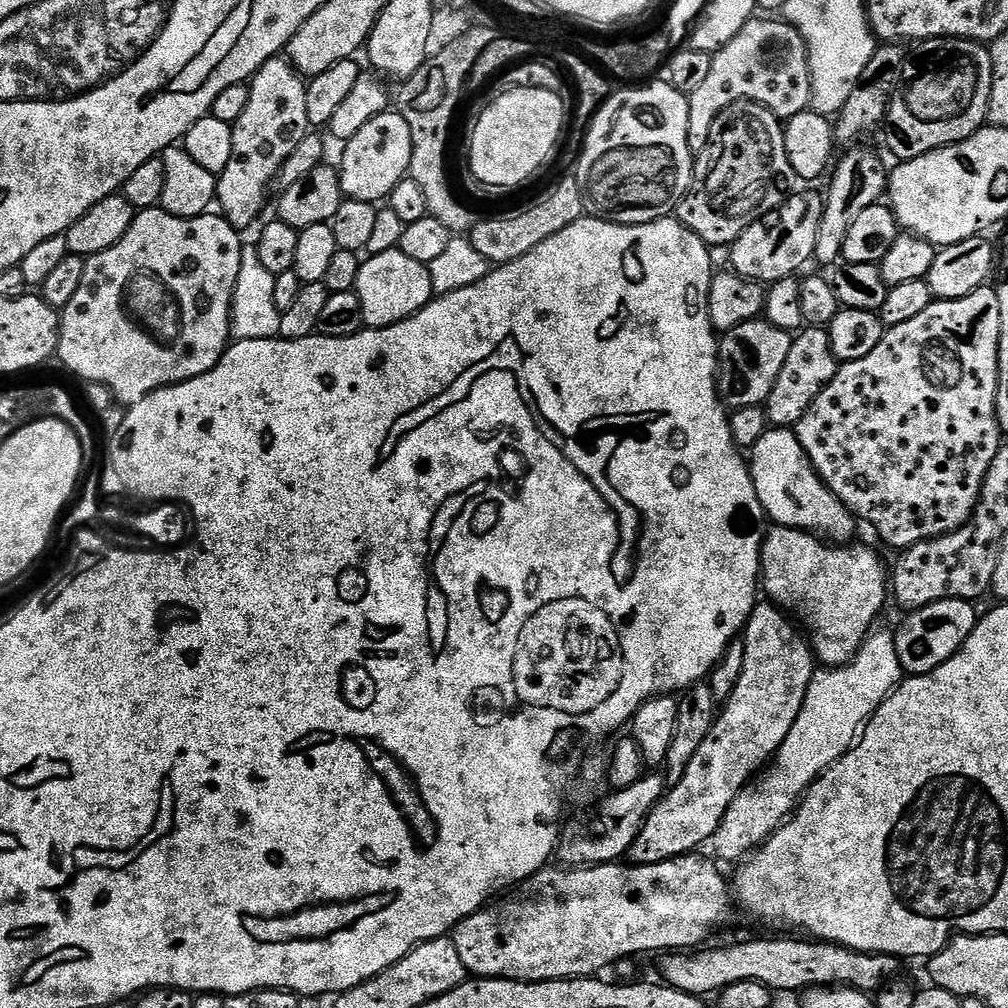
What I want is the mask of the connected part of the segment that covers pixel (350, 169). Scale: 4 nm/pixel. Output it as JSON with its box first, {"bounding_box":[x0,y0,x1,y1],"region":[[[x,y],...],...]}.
{"bounding_box":[338,110,412,202],"region":[[[389,110],[370,118],[354,138],[343,145],[344,157],[338,163],[340,185],[345,197],[362,202],[387,201],[388,196],[409,175],[412,167],[412,139],[410,126],[399,110]]]}

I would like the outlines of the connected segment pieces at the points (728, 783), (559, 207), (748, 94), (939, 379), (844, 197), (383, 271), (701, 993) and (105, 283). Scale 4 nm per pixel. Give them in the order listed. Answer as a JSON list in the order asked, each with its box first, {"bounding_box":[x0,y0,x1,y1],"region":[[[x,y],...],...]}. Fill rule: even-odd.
[{"bounding_box":[627,602,818,864],"region":[[[760,602],[748,615],[742,639],[742,678],[738,678],[734,694],[730,694],[730,698],[723,701],[722,711],[712,724],[710,734],[706,734],[706,742],[698,746],[690,766],[686,766],[686,774],[677,784],[667,789],[664,797],[656,803],[654,810],[646,818],[644,829],[638,834],[638,838],[634,838],[634,846],[630,846],[627,854],[627,859],[633,864],[666,862],[675,856],[695,853],[699,849],[696,847],[707,840],[709,843],[715,837],[726,810],[730,810],[730,802],[734,802],[736,795],[747,788],[753,777],[775,757],[782,742],[786,742],[786,734],[790,734],[790,726],[794,726],[794,718],[798,718],[802,710],[806,690],[816,674],[818,664],[814,659],[812,645],[802,635],[801,629],[775,604]]]},{"bounding_box":[470,178,584,265],"region":[[[568,178],[562,181],[545,200],[522,209],[517,216],[492,216],[489,220],[477,219],[476,225],[472,227],[470,239],[474,250],[478,250],[478,254],[482,254],[482,258],[486,258],[489,265],[509,264],[522,258],[522,254],[530,254],[534,246],[542,246],[546,238],[554,238],[558,230],[566,230],[566,226],[570,226],[584,215],[584,203],[582,194],[578,190],[578,182],[574,178]]]},{"bounding_box":[686,18,812,154],"region":[[[753,18],[742,26],[738,35],[726,42],[710,62],[708,77],[688,96],[688,125],[686,142],[695,154],[706,146],[714,118],[726,106],[739,100],[753,100],[774,115],[787,118],[809,111],[812,102],[808,47],[802,34],[783,18]],[[764,19],[764,20],[760,20]]]},{"bounding_box":[794,287,1002,550],"region":[[[995,287],[979,288],[966,294],[966,298],[957,300],[933,299],[932,304],[926,306],[922,314],[910,318],[910,322],[902,322],[902,326],[887,329],[882,342],[878,342],[878,346],[874,346],[874,350],[870,350],[866,358],[841,363],[830,386],[826,386],[826,390],[822,390],[822,394],[814,398],[810,410],[806,410],[806,414],[802,414],[802,418],[794,425],[798,442],[802,442],[802,450],[806,450],[822,482],[851,510],[857,521],[864,523],[865,520],[890,547],[898,548],[897,550],[910,549],[916,543],[959,530],[971,518],[982,494],[987,471],[1002,445],[1000,423],[996,417],[1001,330],[1002,314]]]},{"bounding_box":[815,146,889,266],"region":[[[856,146],[839,160],[835,165],[834,171],[831,173],[832,185],[826,191],[826,199],[824,201],[824,217],[822,218],[822,226],[818,230],[818,242],[816,243],[815,263],[828,264],[832,266],[837,263],[844,255],[844,243],[846,242],[846,234],[850,230],[850,226],[854,226],[854,218],[858,218],[858,214],[862,214],[862,210],[866,210],[872,204],[877,203],[881,199],[880,195],[885,195],[889,173],[884,172],[884,164],[871,152],[868,148],[860,148],[864,146]]]},{"bounding_box":[354,248,434,328],"region":[[[399,248],[386,254],[368,256],[358,270],[358,282],[354,290],[358,294],[358,302],[362,302],[365,328],[394,326],[425,308],[434,299],[428,265],[414,262],[414,258],[406,258]]]},{"bounding_box":[659,939,901,998],"region":[[[800,939],[804,940],[744,940],[729,948],[673,950],[659,957],[659,979],[686,994],[701,998],[707,997],[707,992],[716,994],[738,982],[762,982],[762,986],[771,988],[776,994],[800,994],[808,988],[837,986],[875,994],[899,973],[896,971],[901,961],[895,956],[881,952],[856,952],[853,948],[830,944],[827,940]]]},{"bounding_box":[58,206,244,406],"region":[[[157,206],[137,211],[132,225],[126,234],[114,246],[87,257],[84,262],[82,283],[78,285],[74,298],[62,309],[60,317],[60,342],[58,345],[58,360],[61,360],[76,376],[81,376],[84,382],[106,386],[121,405],[131,406],[142,402],[150,393],[159,388],[168,388],[171,384],[181,384],[190,378],[198,378],[206,374],[224,356],[232,336],[232,295],[238,282],[238,270],[242,262],[244,244],[240,240],[241,233],[223,215],[205,214],[194,218],[178,218]]]}]

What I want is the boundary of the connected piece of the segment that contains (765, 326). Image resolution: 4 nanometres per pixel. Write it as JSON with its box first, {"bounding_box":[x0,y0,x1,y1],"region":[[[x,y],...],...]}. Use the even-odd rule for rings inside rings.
{"bounding_box":[716,318,793,409],"region":[[[763,318],[742,322],[742,326],[734,326],[734,330],[719,337],[720,364],[716,368],[716,391],[729,409],[763,405],[767,401],[770,390],[774,390],[778,382],[778,374],[782,374],[782,365],[786,363],[786,354],[790,354],[793,339],[793,333],[778,330],[778,326]]]}

